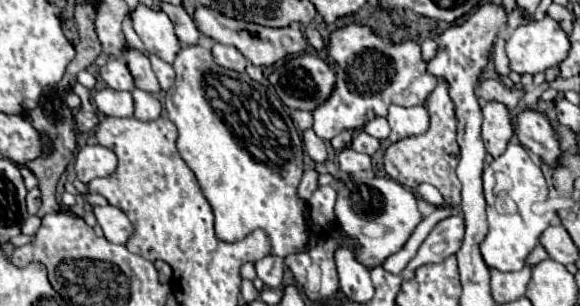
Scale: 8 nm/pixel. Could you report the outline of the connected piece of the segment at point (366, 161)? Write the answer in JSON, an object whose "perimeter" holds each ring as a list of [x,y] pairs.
{"perimeter":[[[344,148],[338,154],[338,162],[340,162],[340,170],[344,170],[346,174],[356,174],[356,172],[372,168],[370,156],[368,154],[360,154],[360,152],[352,150],[352,148]]]}

